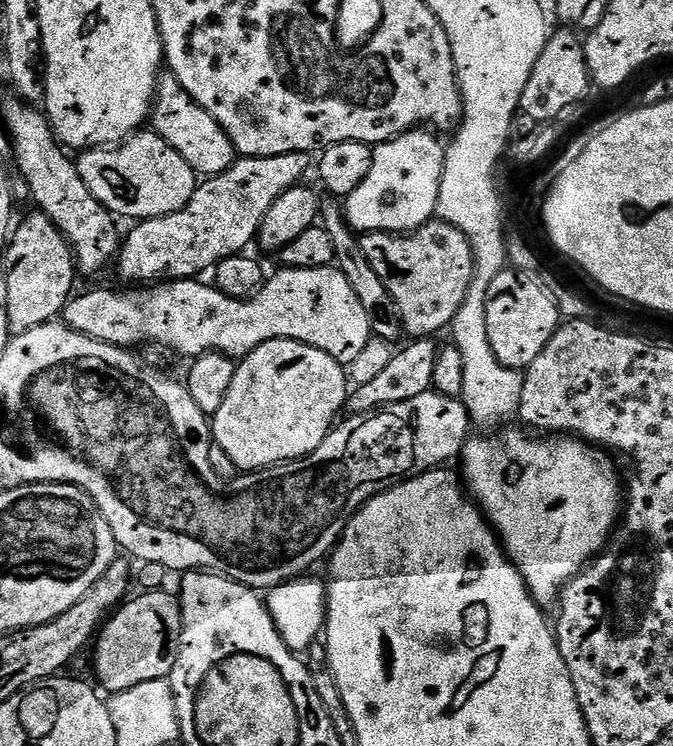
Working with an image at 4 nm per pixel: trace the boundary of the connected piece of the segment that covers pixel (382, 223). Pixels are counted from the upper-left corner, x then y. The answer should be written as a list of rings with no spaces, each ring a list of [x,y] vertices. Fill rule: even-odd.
[[[417,126],[411,132],[403,132],[401,136],[395,136],[385,144],[378,144],[372,148],[370,174],[366,174],[362,186],[358,186],[358,190],[348,195],[343,205],[344,214],[348,217],[348,224],[352,229],[360,234],[365,232],[407,234],[416,231],[436,216],[446,151],[445,145],[443,143],[440,145],[436,139],[438,136],[435,131]]]

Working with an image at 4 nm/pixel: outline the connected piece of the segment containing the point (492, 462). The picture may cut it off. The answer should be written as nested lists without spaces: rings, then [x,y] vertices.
[[[512,426],[501,427],[491,434],[480,434],[477,440],[476,437],[469,439],[468,443],[464,445],[462,453],[462,461],[464,460],[462,476],[466,481],[467,491],[474,497],[480,511],[484,513],[488,523],[492,525],[504,551],[508,553],[508,558],[511,560],[512,565],[520,571],[520,576],[523,578],[529,594],[541,606],[549,606],[548,604],[556,606],[560,603],[565,586],[579,572],[584,571],[604,551],[609,543],[610,537],[613,535],[614,529],[622,516],[622,476],[620,480],[615,466],[612,465],[613,457],[607,451],[597,448],[595,444],[590,444],[586,440],[569,438],[564,434],[552,434],[547,438],[541,438],[539,435],[529,434],[519,427],[516,427],[517,429],[510,427]]]

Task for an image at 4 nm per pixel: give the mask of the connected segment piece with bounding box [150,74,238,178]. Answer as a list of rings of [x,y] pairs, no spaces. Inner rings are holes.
[[[171,74],[161,75],[157,83],[156,98],[152,101],[150,113],[150,128],[167,144],[174,146],[174,150],[178,150],[178,154],[182,154],[186,162],[190,162],[197,177],[207,178],[222,174],[238,159],[236,148],[223,126],[206,110],[202,110],[202,106],[198,106],[198,102],[194,102],[194,98],[186,94],[178,78]]]

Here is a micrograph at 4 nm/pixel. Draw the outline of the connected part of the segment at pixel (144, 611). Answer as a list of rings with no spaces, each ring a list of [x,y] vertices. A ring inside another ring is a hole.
[[[148,590],[137,600],[129,599],[120,604],[111,619],[101,627],[94,649],[96,676],[105,693],[125,692],[134,686],[142,686],[142,682],[171,677],[180,653],[182,613],[177,597],[166,593],[164,590]]]

